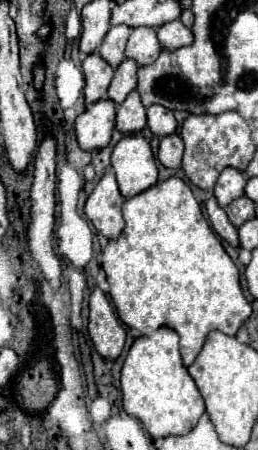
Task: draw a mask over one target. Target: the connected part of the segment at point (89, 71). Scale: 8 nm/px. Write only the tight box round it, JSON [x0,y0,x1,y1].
[82,53,114,105]

